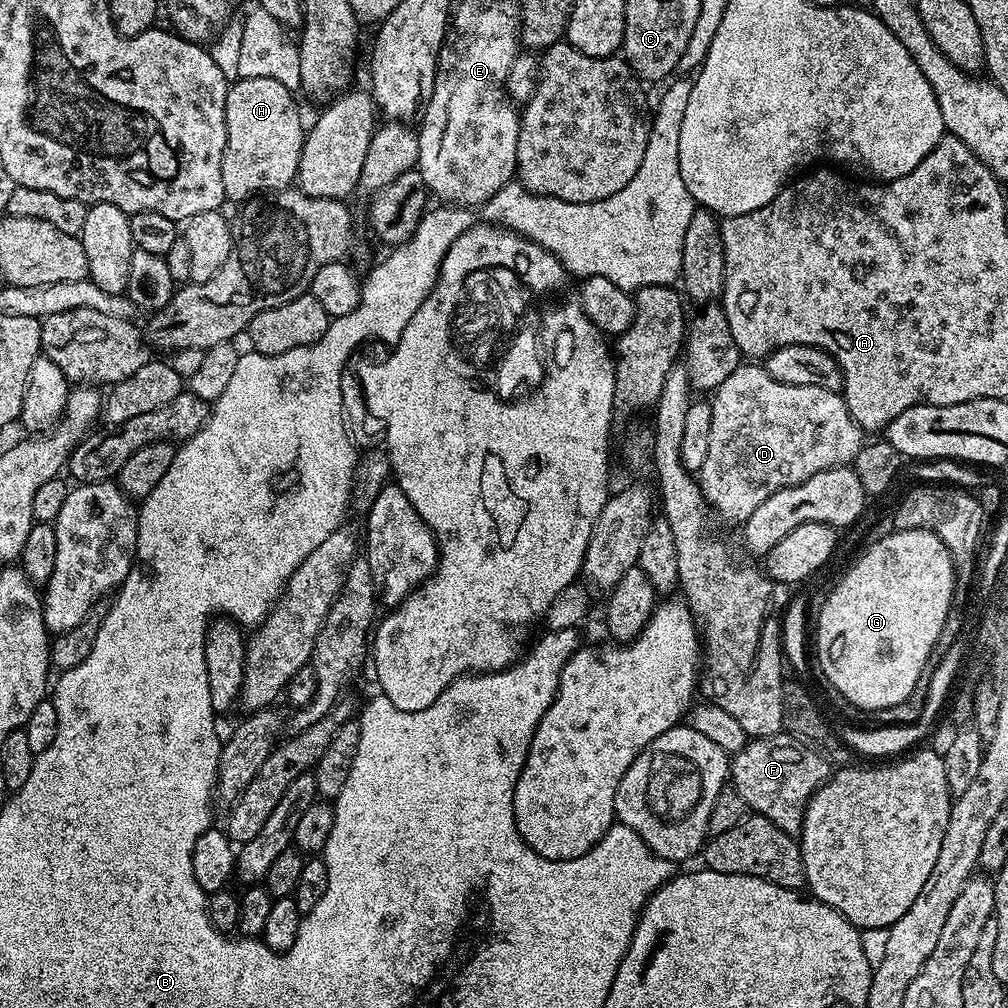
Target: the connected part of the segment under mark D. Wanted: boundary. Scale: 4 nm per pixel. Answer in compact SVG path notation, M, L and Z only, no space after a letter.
M742 362L714 389L710 396L712 421L710 422L710 450L706 462L698 473L700 492L709 509L728 524L743 525L744 521L780 488L789 488L822 470L853 463L862 447L862 429L856 425L840 392L822 390L822 386L786 386L770 378L756 362Z

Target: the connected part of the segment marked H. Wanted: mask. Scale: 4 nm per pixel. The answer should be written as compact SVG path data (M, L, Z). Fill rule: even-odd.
M272 78L237 79L226 94L226 150L222 158L222 186L229 201L243 202L253 194L271 194L289 187L296 179L306 124L300 121L300 108L294 92Z

